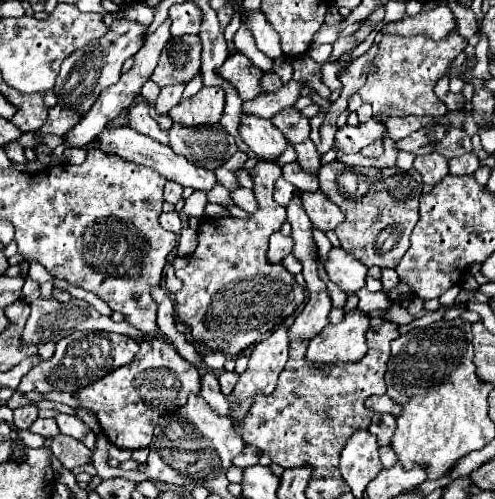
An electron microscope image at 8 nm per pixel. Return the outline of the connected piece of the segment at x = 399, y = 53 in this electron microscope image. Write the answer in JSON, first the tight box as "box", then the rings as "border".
{"box":[358,33,468,121],"border":[[[450,33],[446,39],[434,41],[424,35],[414,35],[412,39],[398,39],[396,35],[386,35],[378,43],[378,55],[374,57],[366,83],[360,87],[358,95],[362,101],[374,107],[374,119],[384,121],[388,117],[408,117],[408,115],[428,115],[440,117],[446,113],[446,105],[434,95],[434,85],[446,75],[450,63],[464,51],[468,41]]]}

